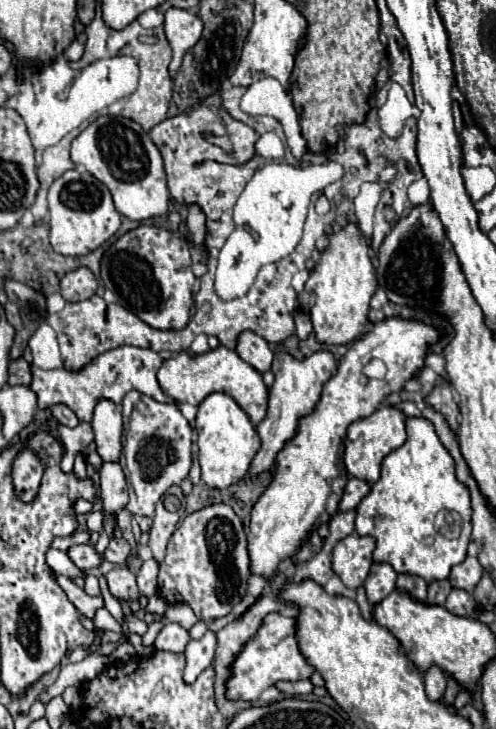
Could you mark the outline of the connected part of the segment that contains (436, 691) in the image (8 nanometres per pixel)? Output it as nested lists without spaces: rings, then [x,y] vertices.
[[[434,665],[424,673],[426,681],[426,695],[430,701],[442,701],[444,689],[446,689],[446,675]]]

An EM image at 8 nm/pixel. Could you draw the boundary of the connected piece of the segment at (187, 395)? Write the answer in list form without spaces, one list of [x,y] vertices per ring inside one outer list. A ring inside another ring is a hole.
[[[218,345],[216,349],[210,349],[202,355],[180,351],[178,355],[166,359],[158,371],[158,383],[162,391],[176,403],[190,403],[198,407],[210,393],[226,393],[240,405],[240,409],[250,417],[254,425],[260,423],[266,415],[268,389],[262,381],[262,375],[252,365],[242,361],[236,351],[224,345]]]

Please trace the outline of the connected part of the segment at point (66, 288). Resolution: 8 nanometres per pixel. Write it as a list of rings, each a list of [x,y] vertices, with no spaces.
[[[78,267],[74,273],[68,273],[66,277],[62,277],[60,287],[62,287],[62,297],[68,303],[76,303],[76,301],[84,301],[92,297],[96,293],[98,283],[90,269]]]

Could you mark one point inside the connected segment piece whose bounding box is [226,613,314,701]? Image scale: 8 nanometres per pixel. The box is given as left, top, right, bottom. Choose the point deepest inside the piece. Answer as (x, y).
(272, 655)

